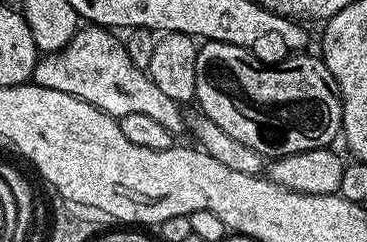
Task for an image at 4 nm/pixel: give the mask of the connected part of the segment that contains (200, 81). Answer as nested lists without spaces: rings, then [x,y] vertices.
[[[205,41],[198,46],[195,57],[195,103],[203,114],[221,123],[223,132],[235,137],[243,145],[270,160],[281,159],[285,155],[303,153],[311,149],[329,147],[333,138],[341,135],[341,94],[337,92],[337,82],[331,77],[325,60],[316,54],[298,53],[289,56],[280,65],[270,65],[259,61],[252,53],[242,47]]]

